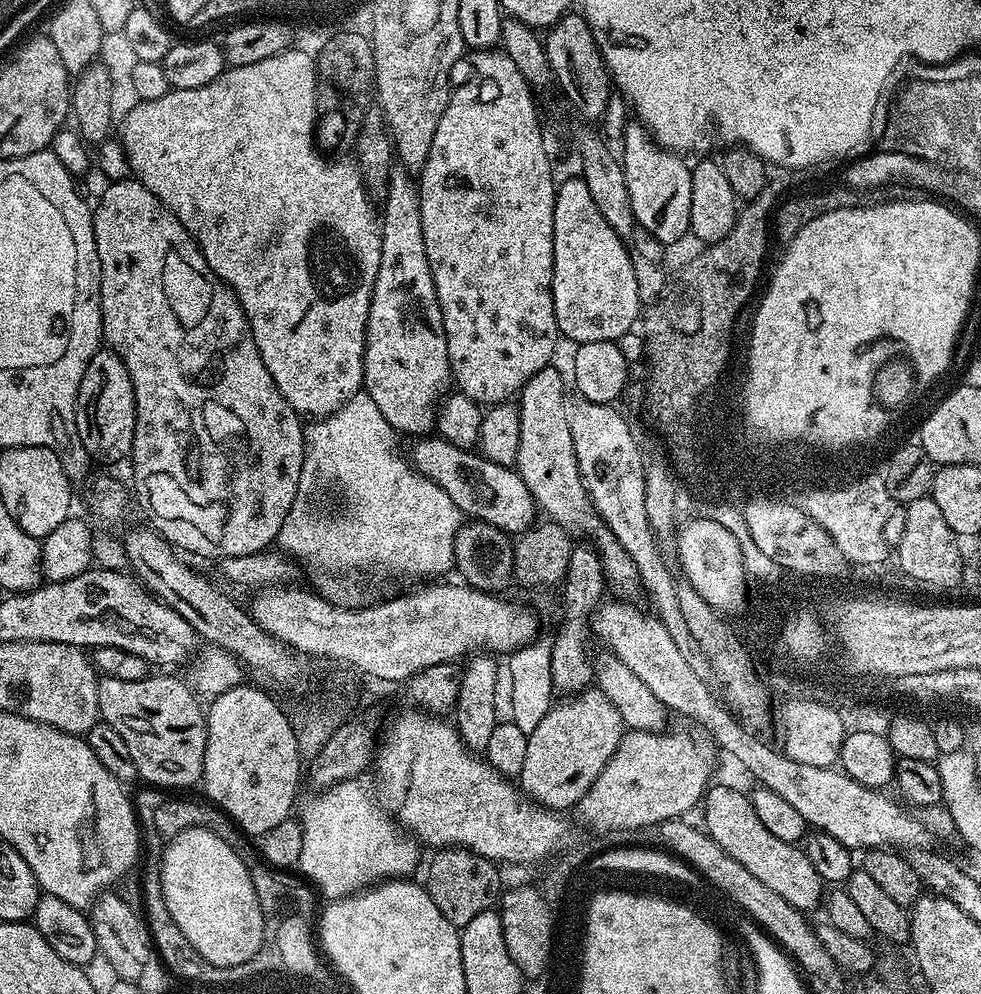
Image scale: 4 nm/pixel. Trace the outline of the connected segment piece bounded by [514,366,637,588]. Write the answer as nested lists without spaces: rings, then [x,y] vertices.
[[[556,366],[538,370],[538,374],[534,374],[534,378],[530,378],[530,382],[526,382],[526,386],[521,388],[518,393],[518,407],[520,410],[520,433],[518,434],[518,458],[514,467],[536,500],[537,509],[541,513],[546,512],[547,519],[551,523],[562,526],[573,537],[589,536],[592,539],[589,540],[591,547],[600,553],[600,566],[605,577],[610,581],[611,587],[612,584],[616,588],[630,587],[637,579],[635,564],[616,541],[614,534],[600,520],[580,477],[574,442],[571,440],[569,407],[566,404],[564,406],[564,380],[560,377]]]

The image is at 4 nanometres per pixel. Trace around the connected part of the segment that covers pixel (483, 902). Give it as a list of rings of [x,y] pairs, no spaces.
[[[457,847],[441,848],[433,851],[431,855],[432,861],[428,864],[426,887],[430,898],[434,898],[434,906],[438,906],[438,910],[442,910],[442,915],[446,918],[446,922],[450,922],[459,930],[466,926],[466,922],[471,922],[472,919],[478,918],[478,914],[489,911],[497,903],[498,897],[501,895],[502,879],[500,880],[499,872],[501,869],[493,861],[482,858],[465,848]]]

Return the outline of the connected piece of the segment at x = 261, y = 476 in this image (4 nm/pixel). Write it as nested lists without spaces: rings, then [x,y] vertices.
[[[135,178],[117,180],[107,187],[100,196],[100,205],[95,205],[92,225],[100,259],[100,313],[104,323],[104,340],[107,347],[118,358],[122,358],[134,386],[136,421],[130,465],[132,476],[136,479],[135,499],[140,499],[141,506],[148,511],[152,519],[149,520],[151,527],[181,553],[193,552],[196,556],[223,558],[271,549],[276,544],[276,535],[282,530],[282,522],[286,522],[286,514],[290,514],[290,506],[298,492],[304,461],[305,425],[290,402],[282,398],[278,386],[274,386],[274,378],[270,378],[270,370],[266,370],[258,354],[258,346],[238,298],[223,280],[216,277],[214,270],[210,270],[199,246],[182,226],[182,222],[178,222],[176,215]]]

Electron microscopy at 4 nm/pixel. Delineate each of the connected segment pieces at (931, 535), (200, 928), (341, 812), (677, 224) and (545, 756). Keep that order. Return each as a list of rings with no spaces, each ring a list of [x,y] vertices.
[[[931,495],[912,500],[906,506],[906,527],[902,534],[902,542],[894,546],[894,560],[901,571],[919,581],[930,582],[933,590],[948,588],[960,580],[964,572],[964,560],[960,557],[961,541],[946,526],[938,506]]]
[[[183,828],[181,832],[176,833],[167,841],[168,844],[164,848],[164,857],[159,857],[160,881],[162,882],[162,894],[166,898],[166,908],[170,910],[170,916],[174,918],[174,922],[178,922],[178,930],[182,930],[182,934],[186,934],[186,942],[190,942],[196,951],[208,962],[218,967],[238,966],[240,963],[249,962],[259,952],[259,948],[263,944],[264,933],[262,932],[262,920],[264,915],[260,908],[256,908],[256,896],[254,893],[254,882],[252,881],[252,873],[248,871],[247,866],[242,862],[242,858],[238,858],[238,854],[226,842],[222,842],[222,838],[218,838],[216,832],[211,832],[208,828]]]
[[[359,779],[346,780],[332,788],[325,788],[315,793],[313,800],[308,800],[298,812],[302,826],[302,858],[298,872],[305,881],[311,882],[329,901],[339,900],[341,896],[350,896],[353,892],[383,881],[385,878],[408,878],[420,860],[421,845],[409,833],[405,832],[395,819],[379,803],[372,801],[372,796],[360,785]]]
[[[631,122],[624,128],[624,167],[630,206],[637,225],[660,244],[676,244],[690,232],[690,182],[692,170],[683,155],[655,143],[643,124]]]
[[[585,690],[553,703],[552,708],[528,735],[526,759],[518,778],[521,789],[535,803],[553,812],[575,809],[580,799],[594,786],[594,778],[610,760],[626,729],[618,710],[598,690]]]

